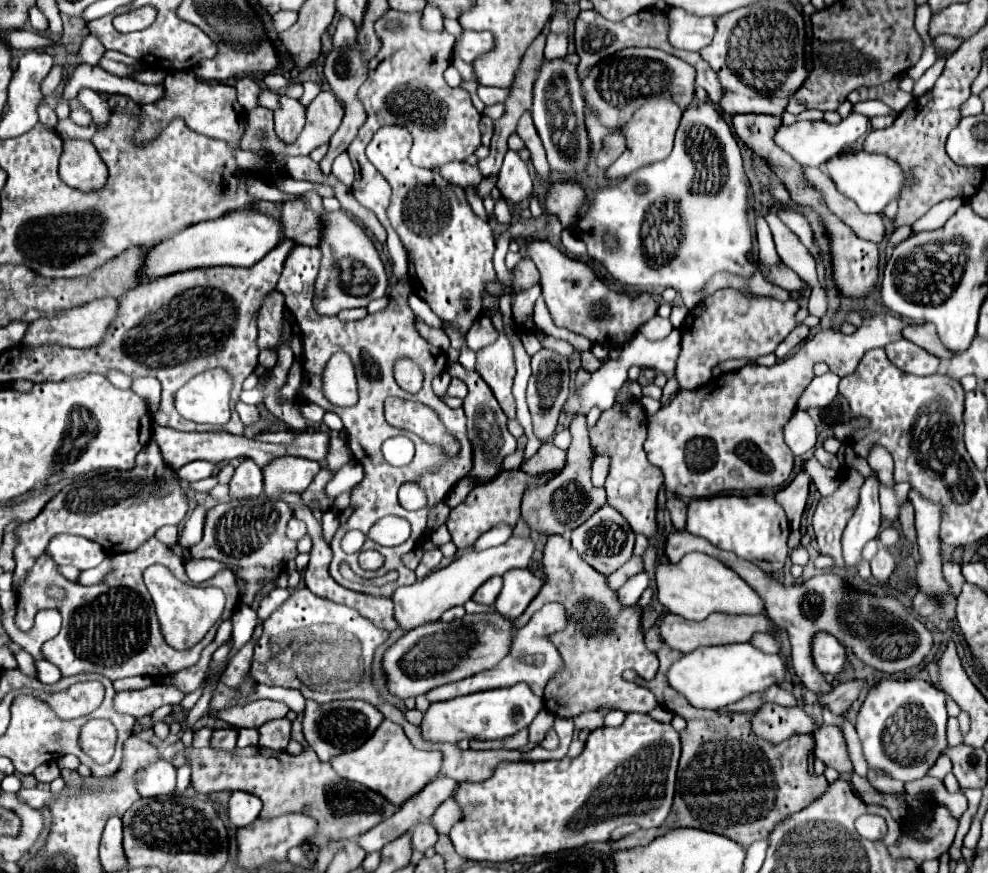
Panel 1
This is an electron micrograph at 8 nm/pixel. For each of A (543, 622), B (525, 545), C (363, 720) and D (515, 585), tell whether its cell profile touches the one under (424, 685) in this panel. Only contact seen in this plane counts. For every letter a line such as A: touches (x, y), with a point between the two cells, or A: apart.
A: touches (511, 637)
B: touches (422, 625)
C: apart
D: touches (502, 615)

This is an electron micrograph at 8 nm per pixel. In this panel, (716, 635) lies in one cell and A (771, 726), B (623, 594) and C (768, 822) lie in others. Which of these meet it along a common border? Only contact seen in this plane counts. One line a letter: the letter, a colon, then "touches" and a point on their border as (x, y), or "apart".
A: apart
B: apart
C: touches (665, 643)

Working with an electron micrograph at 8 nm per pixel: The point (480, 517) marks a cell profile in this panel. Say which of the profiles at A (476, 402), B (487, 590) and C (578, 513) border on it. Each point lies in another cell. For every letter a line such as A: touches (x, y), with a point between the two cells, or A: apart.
A: touches (491, 479)
B: apart
C: touches (531, 487)

